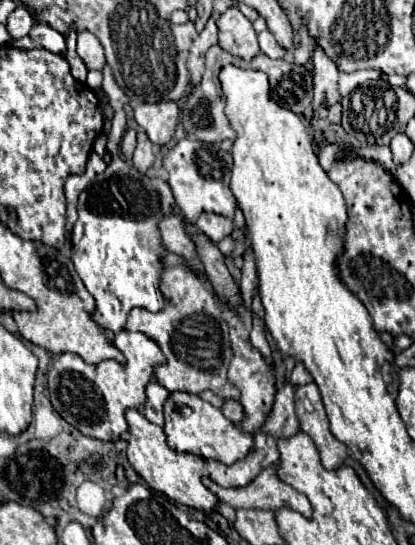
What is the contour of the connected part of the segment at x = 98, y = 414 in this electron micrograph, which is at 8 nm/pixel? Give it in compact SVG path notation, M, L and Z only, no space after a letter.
M120 331L112 341L126 357L126 367L116 361L102 361L98 365L88 365L74 353L64 353L54 359L54 367L48 373L48 391L54 409L80 433L96 437L100 441L118 441L128 431L128 421L124 417L126 409L144 409L146 385L154 381L154 369L166 363L160 347L144 337L144 333Z

